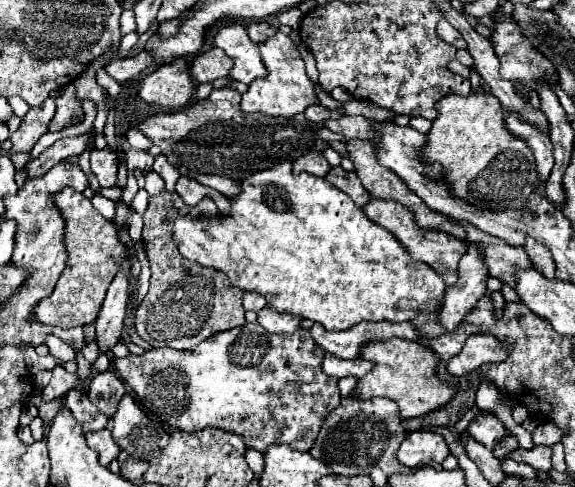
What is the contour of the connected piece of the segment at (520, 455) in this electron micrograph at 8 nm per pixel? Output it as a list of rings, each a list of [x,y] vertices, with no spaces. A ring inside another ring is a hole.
[[[537,445],[537,447],[531,449],[531,451],[525,451],[525,449],[519,447],[517,451],[511,453],[511,457],[513,457],[515,461],[521,461],[521,463],[531,465],[533,469],[543,469],[543,471],[551,471],[551,469],[553,469],[553,467],[551,467],[551,449],[549,449],[549,447]]]

